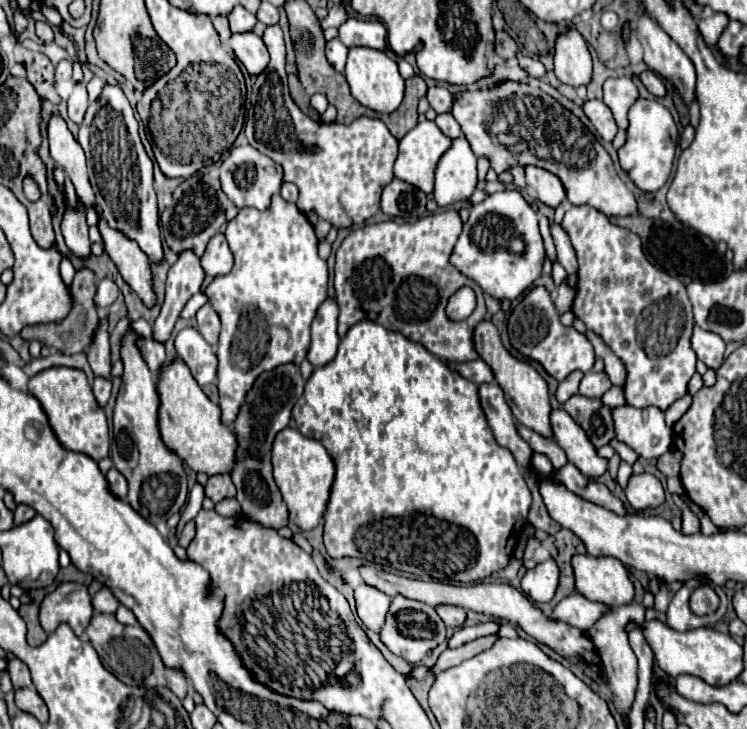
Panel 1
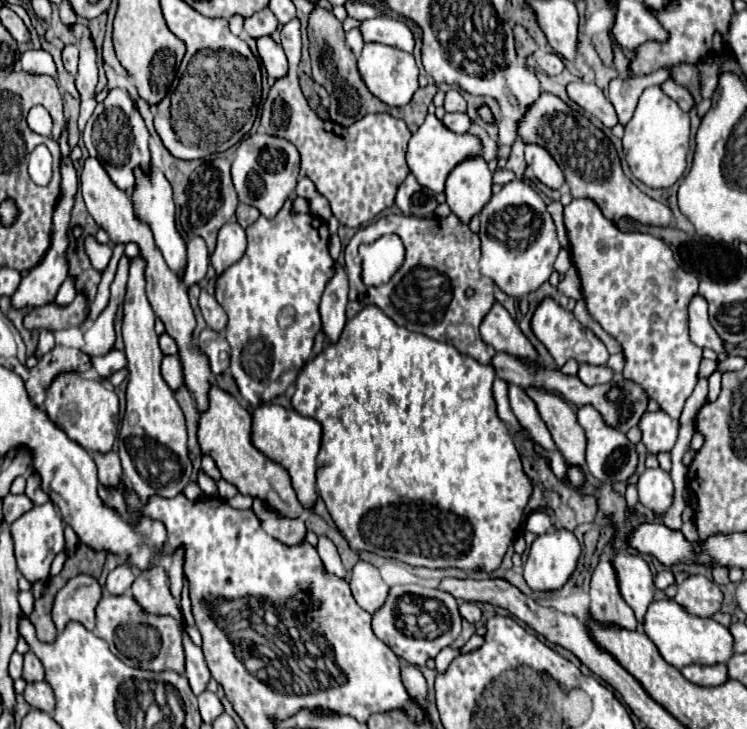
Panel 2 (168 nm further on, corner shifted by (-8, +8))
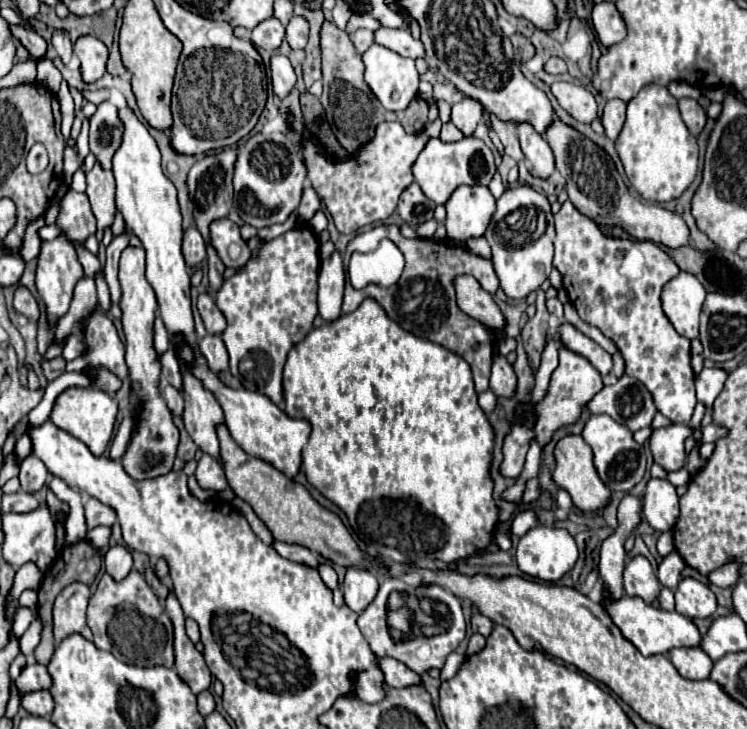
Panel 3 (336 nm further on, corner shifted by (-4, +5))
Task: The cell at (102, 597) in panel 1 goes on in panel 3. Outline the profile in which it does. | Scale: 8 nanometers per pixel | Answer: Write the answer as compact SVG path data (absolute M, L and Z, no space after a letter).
M113 545L107 553L105 553L105 571L115 579L121 581L129 575L133 567L133 559L131 553L123 547L123 545Z

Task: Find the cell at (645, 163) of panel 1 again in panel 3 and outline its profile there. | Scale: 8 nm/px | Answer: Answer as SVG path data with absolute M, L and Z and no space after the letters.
M647 85L627 103L627 121L615 149L625 167L629 185L647 201L667 203L679 199L695 181L699 165L699 145L681 119L677 99L667 87Z

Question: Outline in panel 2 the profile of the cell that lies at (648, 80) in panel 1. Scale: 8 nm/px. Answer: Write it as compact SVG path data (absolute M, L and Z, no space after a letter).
M665 80L665 82L661 84L661 88L663 88L663 92L665 92L667 96L671 96L685 112L689 112L689 108L693 106L693 98L691 98L691 94L689 94L687 88L675 84L673 80Z

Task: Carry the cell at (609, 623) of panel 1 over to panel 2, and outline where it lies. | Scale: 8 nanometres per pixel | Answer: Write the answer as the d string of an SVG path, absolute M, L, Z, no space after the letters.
M601 556L599 566L593 572L591 578L591 604L589 604L589 614L595 622L603 626L615 626L615 628L627 628L627 630L637 630L637 620L633 610L623 602L617 580L615 580L615 570L611 566L609 556Z

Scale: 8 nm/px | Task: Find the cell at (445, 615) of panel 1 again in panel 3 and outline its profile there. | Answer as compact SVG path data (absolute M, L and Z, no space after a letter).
M475 613L475 615L473 615L473 619L471 619L471 627L473 627L473 631L481 633L483 637L487 637L487 635L491 635L493 621L491 621L489 617L483 617L481 613Z

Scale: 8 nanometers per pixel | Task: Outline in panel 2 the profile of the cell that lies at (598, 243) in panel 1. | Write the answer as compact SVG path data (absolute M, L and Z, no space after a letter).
M573 200L569 206L565 206L563 222L573 244L571 258L579 270L587 310L591 318L597 320L603 330L609 332L623 346L623 376L639 384L643 392L647 392L647 398L653 398L661 406L661 410L665 410L671 418L677 420L685 400L697 384L697 370L703 358L701 348L689 340L687 332L687 308L691 304L691 296L697 296L699 280L675 262L673 252L663 240L643 232L621 232L615 222L603 216L603 212L593 200Z

